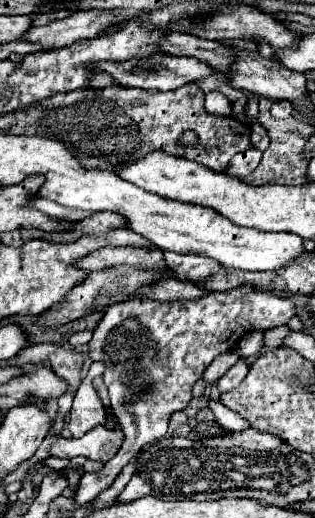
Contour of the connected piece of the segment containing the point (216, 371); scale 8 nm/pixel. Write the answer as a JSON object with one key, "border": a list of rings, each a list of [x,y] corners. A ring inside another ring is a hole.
{"border":[[[227,351],[227,355],[223,355],[219,361],[211,363],[211,367],[207,367],[207,371],[203,373],[205,381],[207,381],[207,383],[217,381],[217,379],[219,379],[227,369],[229,369],[229,365],[231,365],[231,363],[235,363],[235,361],[239,361],[237,351]]]}

